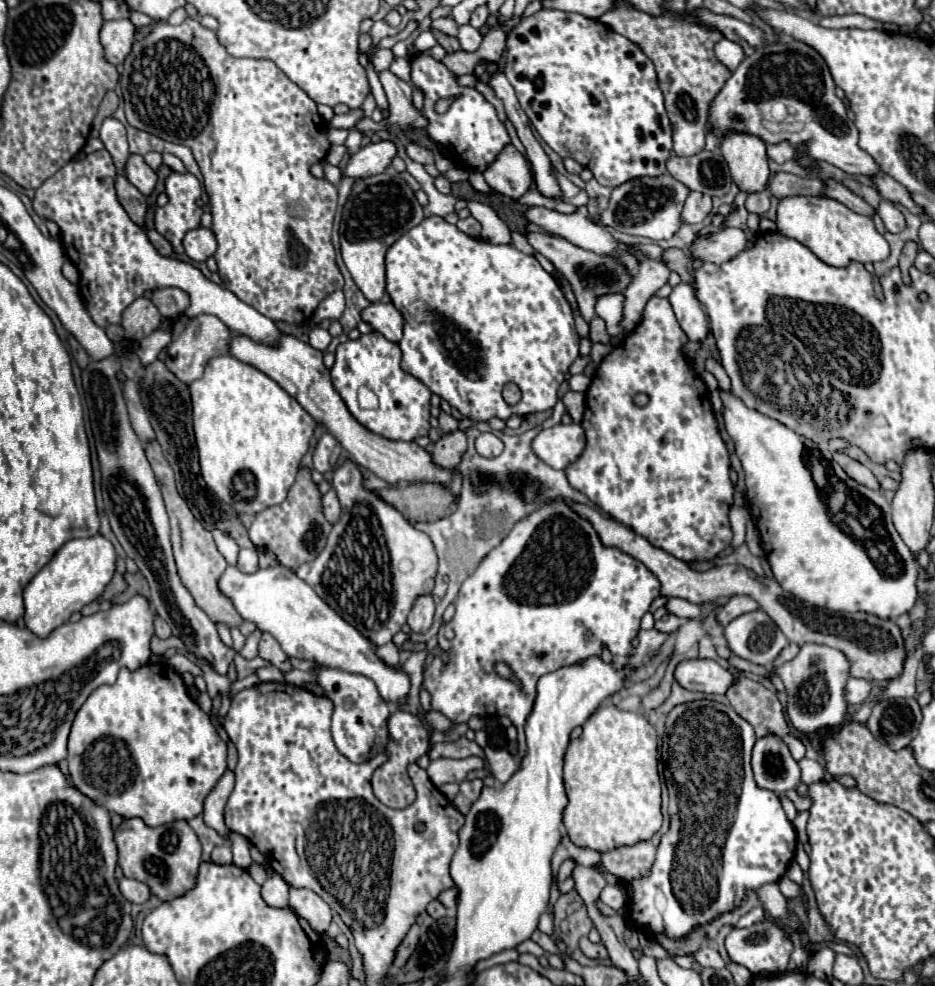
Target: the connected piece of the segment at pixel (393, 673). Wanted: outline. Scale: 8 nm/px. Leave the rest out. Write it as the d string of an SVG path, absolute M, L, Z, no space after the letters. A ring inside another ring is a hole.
M277 565L273 569L257 569L251 575L241 573L237 567L227 567L227 571L223 573L223 577L219 579L219 589L231 597L235 609L241 613L243 619L257 623L257 627L261 631L271 633L281 649L289 655L289 657L299 657L299 659L309 659L309 661L317 661L329 667L341 667L345 671L351 673L361 673L367 675L369 679L375 681L379 695L385 699L385 703L391 705L405 705L409 699L409 689L411 689L411 679L409 675L401 669L401 667L389 667L385 665L379 657L377 657L377 645L371 643L369 639L365 639L353 625L349 625L345 619L341 619L305 581L301 581L295 573L291 573L289 569Z

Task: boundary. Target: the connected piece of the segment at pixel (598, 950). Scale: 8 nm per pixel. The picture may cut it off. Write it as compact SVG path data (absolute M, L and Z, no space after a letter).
M583 937L583 939L579 941L579 947L581 947L581 951L583 951L587 957L593 957L593 959L599 959L599 961L605 961L605 959L607 959L607 951L605 951L603 943L595 945L595 943L591 943L587 937Z

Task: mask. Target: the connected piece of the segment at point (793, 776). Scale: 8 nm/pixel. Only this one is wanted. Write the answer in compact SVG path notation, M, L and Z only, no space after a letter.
M775 735L757 739L753 747L753 773L759 787L775 793L795 789L801 775L799 765L791 757L787 745Z

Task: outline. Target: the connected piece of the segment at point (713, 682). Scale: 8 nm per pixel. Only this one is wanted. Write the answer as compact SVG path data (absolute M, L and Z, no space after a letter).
M693 659L679 663L675 671L675 679L689 691L703 693L725 693L729 683L737 679L729 669L723 669L719 663L709 659Z

